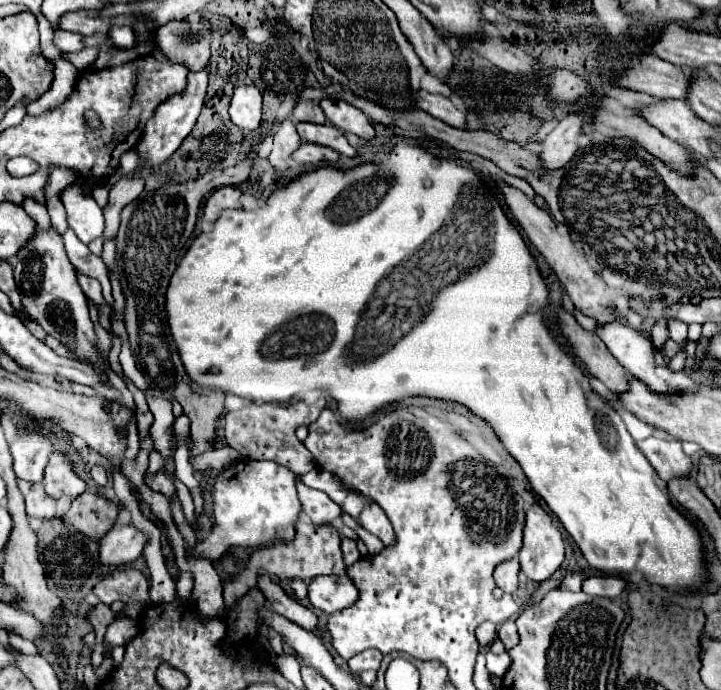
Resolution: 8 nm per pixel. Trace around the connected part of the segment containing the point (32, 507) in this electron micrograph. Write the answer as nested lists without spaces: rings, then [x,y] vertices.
[[[19,480],[19,490],[25,496],[29,518],[39,518],[39,520],[55,518],[55,500],[45,496],[43,484],[39,484],[39,482],[29,484],[25,480]]]

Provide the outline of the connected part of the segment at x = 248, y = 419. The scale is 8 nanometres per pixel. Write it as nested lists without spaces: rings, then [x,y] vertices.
[[[289,402],[289,404],[247,404],[235,412],[227,412],[225,416],[225,438],[227,444],[239,450],[243,456],[253,460],[273,460],[277,464],[287,466],[297,476],[307,474],[315,462],[311,452],[303,442],[297,440],[295,430],[299,426],[309,426],[315,422],[325,408],[327,402],[307,404],[307,402]]]

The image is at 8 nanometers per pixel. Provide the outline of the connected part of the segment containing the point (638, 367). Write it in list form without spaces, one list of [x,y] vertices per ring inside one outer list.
[[[575,308],[575,318],[577,318],[577,322],[585,328],[585,330],[589,330],[589,332],[595,332],[603,342],[605,342],[605,346],[609,348],[609,352],[613,354],[613,358],[631,374],[631,376],[635,376],[635,378],[639,378],[641,382],[645,382],[645,384],[649,384],[649,388],[653,388],[653,392],[657,392],[657,394],[665,394],[665,392],[673,392],[673,388],[667,384],[667,382],[663,382],[661,378],[657,378],[655,376],[655,360],[653,360],[653,344],[641,334],[641,332],[637,332],[637,330],[633,330],[633,328],[629,328],[629,326],[623,326],[623,324],[619,324],[619,322],[613,322],[613,324],[597,324],[593,318],[589,318],[589,316],[585,316],[581,310],[577,310]]]

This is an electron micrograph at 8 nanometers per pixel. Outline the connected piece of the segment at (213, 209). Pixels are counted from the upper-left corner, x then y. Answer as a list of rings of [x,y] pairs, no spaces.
[[[223,186],[223,188],[215,190],[205,202],[205,208],[203,208],[205,218],[209,222],[215,222],[223,210],[227,210],[227,208],[241,208],[239,196],[241,196],[241,190],[237,190],[233,186]]]

